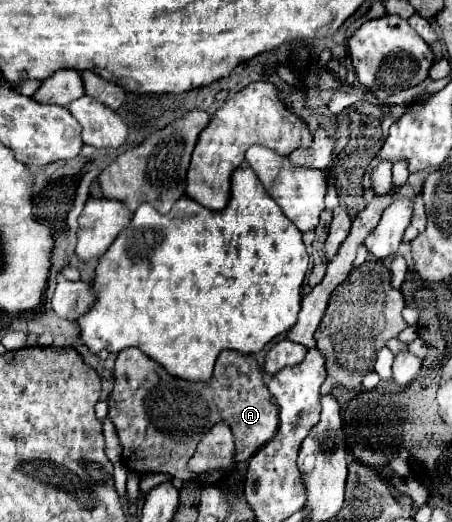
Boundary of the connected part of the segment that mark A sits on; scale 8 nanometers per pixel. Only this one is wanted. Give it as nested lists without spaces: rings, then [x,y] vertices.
[[[130,347],[118,353],[114,381],[108,417],[114,421],[124,447],[122,461],[134,473],[168,473],[180,481],[200,479],[212,483],[228,471],[196,475],[186,467],[204,429],[208,431],[220,419],[226,421],[236,439],[236,461],[250,459],[278,429],[278,407],[268,395],[256,359],[238,351],[220,353],[208,383],[190,383],[172,377],[160,363],[148,359],[140,349]]]

